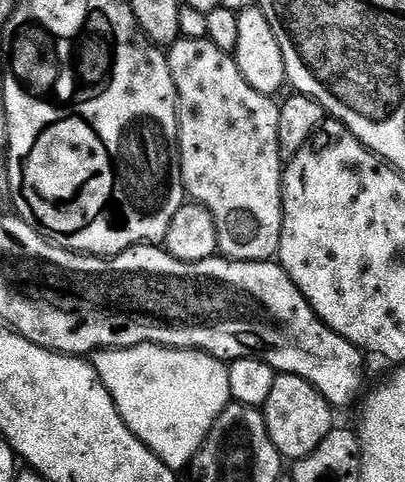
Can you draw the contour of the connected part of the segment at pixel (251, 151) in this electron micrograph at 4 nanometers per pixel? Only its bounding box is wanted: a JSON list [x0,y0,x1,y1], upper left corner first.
[169,37,284,262]

